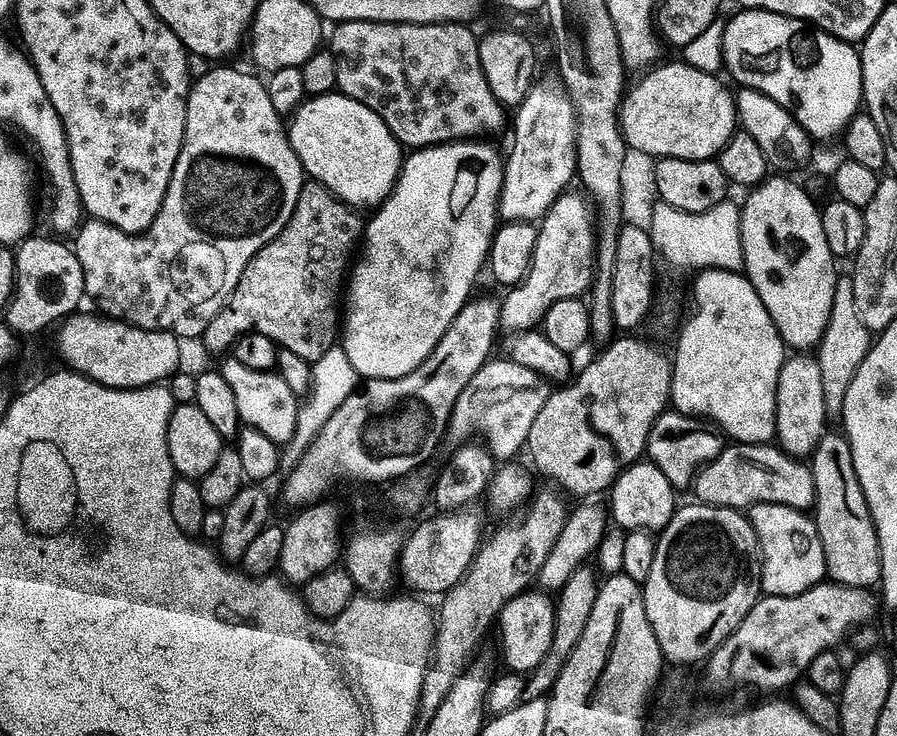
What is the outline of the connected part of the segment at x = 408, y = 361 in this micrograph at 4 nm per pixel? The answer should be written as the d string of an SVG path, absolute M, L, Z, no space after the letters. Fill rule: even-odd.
M440 144L411 154L416 158L408 156L412 164L456 164L456 184L452 184L456 204L452 204L451 214L456 236L452 236L452 244L444 247L438 262L440 272L426 270L420 264L420 252L408 252L408 272L404 272L403 258L400 268L384 264L383 246L376 247L376 256L363 257L364 272L354 272L351 281L356 288L352 332L342 332L342 345L346 354L352 352L350 365L368 382L400 382L403 376L431 361L454 318L473 299L472 287L480 276L480 264L482 268L492 247L502 207L500 192L504 188L505 161L498 151L482 144ZM388 272L392 272L392 280L388 280Z

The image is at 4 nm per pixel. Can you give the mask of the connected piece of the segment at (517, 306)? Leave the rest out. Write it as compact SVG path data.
M567 192L552 205L541 223L536 242L532 268L519 288L511 289L503 299L505 311L524 312L532 319L541 321L550 306L558 301L579 299L592 282L596 234L594 212L589 202L580 194Z

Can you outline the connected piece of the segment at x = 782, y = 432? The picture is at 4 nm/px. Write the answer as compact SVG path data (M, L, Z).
M797 353L793 361L784 364L779 372L776 391L776 440L781 451L793 459L809 459L826 434L828 426L825 418L829 414L825 404L824 378L819 359L809 353Z

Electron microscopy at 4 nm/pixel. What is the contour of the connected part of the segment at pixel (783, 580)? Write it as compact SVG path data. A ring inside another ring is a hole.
M784 510L779 513L780 521L776 524L776 536L772 536L768 541L763 541L762 552L764 548L764 588L762 584L762 592L764 596L800 596L803 592L809 592L814 586L825 583L826 577L828 576L828 567L826 566L826 554L824 553L824 547L820 541L820 535L816 529L815 519L811 515L805 514L800 510Z

